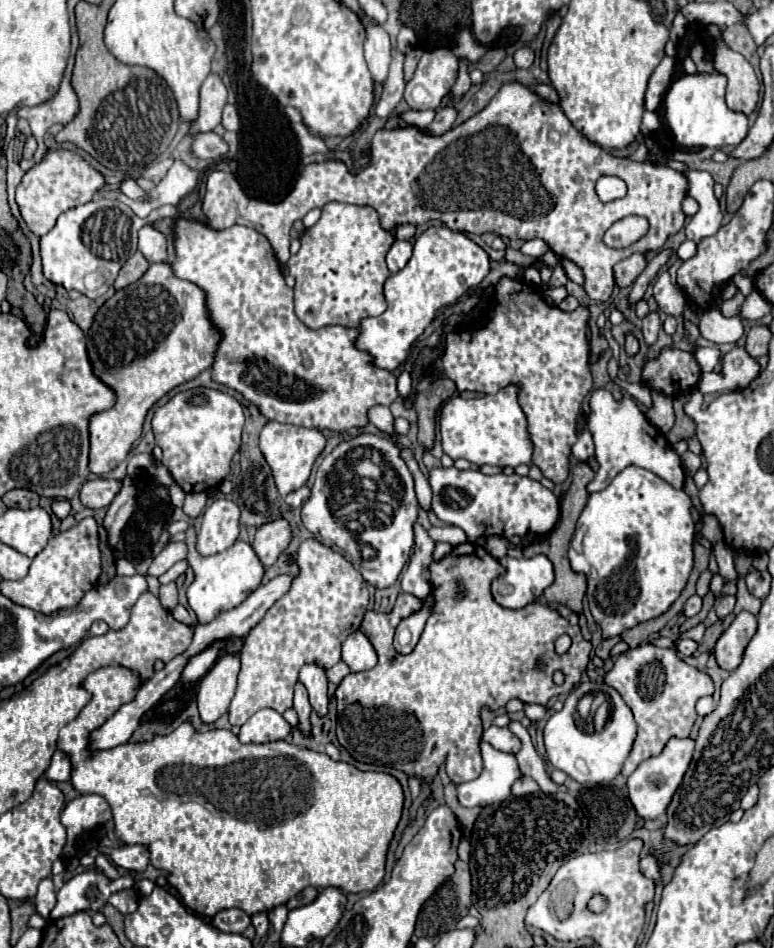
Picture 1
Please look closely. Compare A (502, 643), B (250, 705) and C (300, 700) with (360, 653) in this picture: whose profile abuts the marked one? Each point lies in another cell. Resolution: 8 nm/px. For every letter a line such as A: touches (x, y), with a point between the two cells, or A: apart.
A: touches (373, 648)
B: touches (344, 640)
C: apart

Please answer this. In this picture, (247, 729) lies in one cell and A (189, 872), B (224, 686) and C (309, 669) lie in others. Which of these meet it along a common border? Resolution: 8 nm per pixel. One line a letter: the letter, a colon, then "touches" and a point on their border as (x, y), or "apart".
A: touches (256, 743)
B: apart
C: apart

